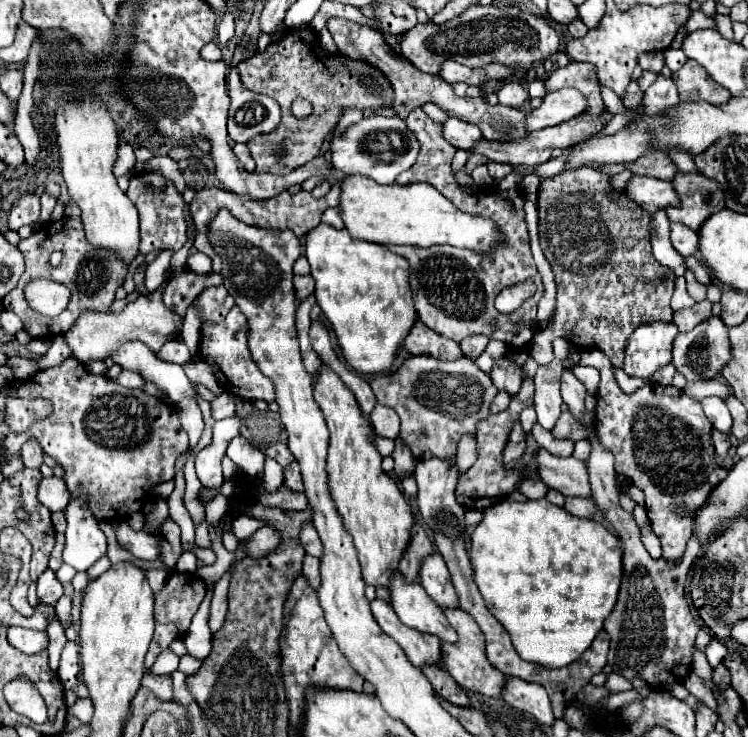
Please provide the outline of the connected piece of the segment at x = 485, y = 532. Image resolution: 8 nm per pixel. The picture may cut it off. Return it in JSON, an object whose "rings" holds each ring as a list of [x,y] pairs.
{"rings":[[[503,499],[497,505],[487,507],[481,523],[469,537],[469,559],[473,579],[481,589],[485,605],[511,635],[517,653],[525,661],[549,669],[565,667],[589,649],[593,637],[603,629],[621,585],[621,541],[617,541],[617,537],[601,523],[573,517],[547,499]]]}

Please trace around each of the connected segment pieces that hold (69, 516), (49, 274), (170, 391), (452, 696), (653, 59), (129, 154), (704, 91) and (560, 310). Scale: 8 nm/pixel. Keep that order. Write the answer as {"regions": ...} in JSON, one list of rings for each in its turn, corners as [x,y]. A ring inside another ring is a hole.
{"regions":[[[[71,495],[63,513],[67,521],[63,561],[77,571],[85,571],[107,553],[105,533],[99,529],[99,521],[91,513],[85,497]]],[[[65,217],[59,221],[49,221],[47,225],[39,227],[29,239],[23,239],[17,247],[25,257],[25,273],[21,275],[17,287],[3,299],[3,309],[17,313],[21,317],[25,329],[53,329],[53,335],[59,335],[59,333],[65,333],[69,327],[73,327],[73,323],[77,321],[77,317],[83,311],[103,311],[103,313],[109,311],[111,303],[115,301],[115,291],[125,283],[127,273],[129,273],[129,267],[121,261],[121,257],[117,253],[95,247],[85,239],[83,223],[79,217],[77,219]],[[53,251],[63,253],[63,259],[57,267],[49,265],[49,255]],[[33,277],[47,277],[51,281],[65,285],[71,291],[69,305],[61,315],[45,317],[27,305],[23,289],[25,289],[27,281]]],[[[129,341],[121,345],[115,353],[111,353],[111,359],[123,369],[141,373],[147,383],[155,383],[157,387],[165,389],[167,397],[173,403],[179,403],[183,397],[197,399],[197,393],[193,391],[183,367],[157,359],[157,355],[139,341]]],[[[435,665],[429,669],[423,669],[423,673],[431,681],[435,693],[439,697],[443,697],[445,701],[449,701],[457,707],[469,707],[469,699],[467,699],[465,691],[453,681],[453,677],[445,669],[437,669],[437,665]]],[[[641,53],[637,59],[637,65],[643,71],[655,71],[655,73],[661,73],[663,63],[665,63],[663,53]]],[[[123,141],[121,143],[121,147],[119,147],[119,157],[117,157],[117,163],[115,163],[115,169],[113,169],[113,173],[115,173],[115,177],[133,177],[129,171],[133,169],[133,165],[135,165],[135,155],[133,155],[133,145],[131,143],[127,143],[127,141]]],[[[691,59],[679,71],[673,73],[673,81],[679,87],[679,95],[683,101],[705,99],[713,105],[721,105],[731,99],[731,93],[725,91],[721,85],[717,85],[709,77],[709,73],[705,73],[705,69]]],[[[577,169],[573,173],[565,173],[563,171],[559,175],[551,177],[551,179],[541,181],[537,205],[539,205],[539,237],[541,237],[541,241],[547,241],[547,261],[549,261],[549,265],[553,269],[555,283],[557,283],[557,309],[555,309],[551,325],[545,331],[539,331],[533,337],[531,357],[537,361],[537,365],[547,365],[554,359],[553,339],[555,337],[565,337],[579,351],[591,349],[591,347],[597,347],[597,349],[605,351],[605,355],[609,355],[613,365],[621,369],[623,367],[623,359],[625,359],[627,339],[639,325],[653,323],[653,321],[665,321],[667,323],[667,321],[673,319],[673,309],[671,309],[669,301],[671,301],[671,295],[673,295],[673,289],[675,289],[675,277],[673,277],[673,273],[669,273],[669,269],[665,269],[663,265],[657,265],[657,259],[651,253],[651,241],[649,241],[651,239],[651,225],[649,225],[651,223],[651,215],[645,209],[641,209],[625,191],[615,191],[611,187],[611,177],[603,175],[603,173],[597,173],[597,169]]]]}

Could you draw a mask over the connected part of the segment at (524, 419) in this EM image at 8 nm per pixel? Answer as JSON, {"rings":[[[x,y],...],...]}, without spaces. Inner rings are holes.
{"rings":[[[527,407],[527,409],[521,413],[521,423],[523,423],[523,429],[525,429],[525,433],[529,435],[529,433],[531,433],[531,429],[533,429],[533,425],[537,423],[535,409],[533,409],[533,407]]]}

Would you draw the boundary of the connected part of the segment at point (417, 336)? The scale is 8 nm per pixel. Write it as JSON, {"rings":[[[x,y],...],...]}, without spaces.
{"rings":[[[415,319],[415,323],[413,323],[409,335],[405,337],[405,341],[401,343],[401,347],[405,351],[409,351],[411,355],[429,353],[441,361],[455,361],[455,359],[463,357],[459,343],[431,331],[419,319]]]}

